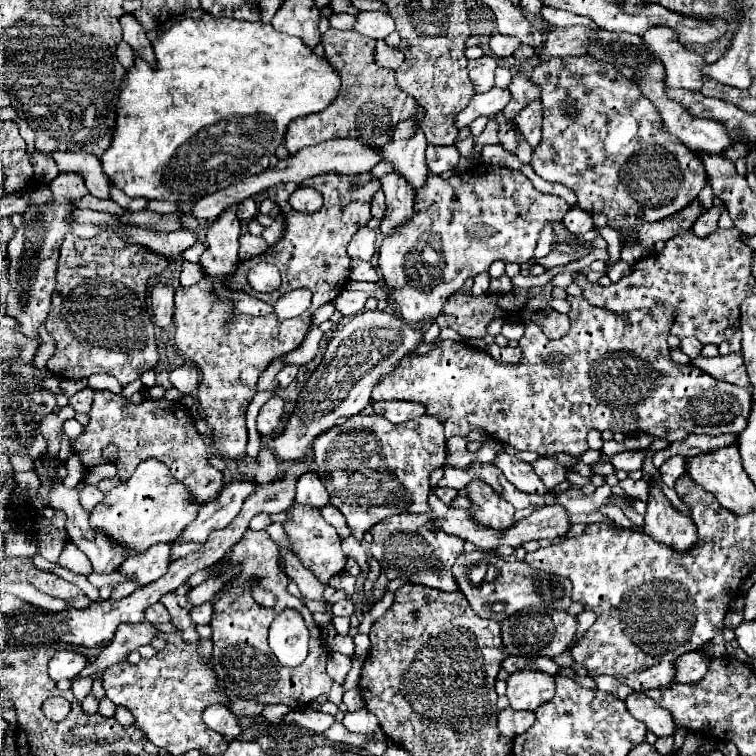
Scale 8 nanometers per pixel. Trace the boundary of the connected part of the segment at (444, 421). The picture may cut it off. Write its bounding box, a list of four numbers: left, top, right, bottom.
[372,296,752,456]

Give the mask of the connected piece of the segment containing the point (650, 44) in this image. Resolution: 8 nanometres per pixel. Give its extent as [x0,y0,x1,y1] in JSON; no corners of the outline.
[644,26,706,92]

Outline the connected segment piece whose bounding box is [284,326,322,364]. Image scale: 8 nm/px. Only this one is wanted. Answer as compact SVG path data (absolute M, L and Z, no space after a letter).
M312 326L310 334L306 334L306 342L302 342L302 346L298 346L298 350L294 350L294 354L286 354L284 360L292 362L292 364L308 364L318 352L320 338L322 338L322 330Z

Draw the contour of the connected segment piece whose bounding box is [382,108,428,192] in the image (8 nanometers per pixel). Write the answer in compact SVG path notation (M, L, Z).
M422 108L416 114L416 136L410 140L394 140L382 148L382 160L394 166L392 172L400 174L412 188L418 192L428 178L424 150L428 146L418 122L422 120Z

